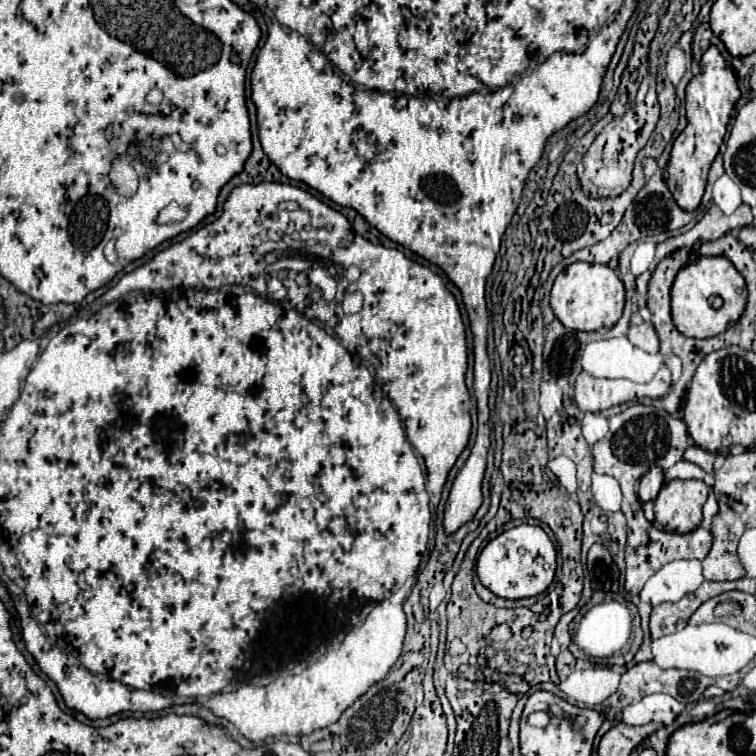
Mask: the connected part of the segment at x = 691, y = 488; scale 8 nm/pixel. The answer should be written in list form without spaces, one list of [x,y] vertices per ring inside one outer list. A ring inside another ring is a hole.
[[[670,480],[654,500],[656,522],[668,532],[692,532],[702,522],[708,486],[702,480]]]

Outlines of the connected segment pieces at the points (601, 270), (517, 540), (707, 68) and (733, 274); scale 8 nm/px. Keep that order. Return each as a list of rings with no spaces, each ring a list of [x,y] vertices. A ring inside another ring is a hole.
[[[574,262],[556,276],[552,292],[550,292],[550,306],[556,318],[566,328],[582,330],[582,332],[612,328],[622,316],[624,284],[616,276],[616,272],[610,270],[606,264],[590,266],[590,262]]]
[[[530,524],[516,526],[490,540],[480,552],[476,562],[476,574],[480,582],[490,592],[510,600],[530,598],[544,592],[554,578],[554,570],[556,570],[554,544],[550,542],[548,534],[540,526],[530,526]]]
[[[710,46],[702,54],[700,74],[696,74],[686,86],[688,124],[680,132],[680,136],[674,140],[670,160],[666,166],[666,184],[682,210],[690,212],[690,210],[698,208],[702,194],[704,194],[710,164],[714,162],[714,158],[720,150],[720,144],[726,134],[726,126],[732,116],[732,108],[738,102],[738,98],[740,98],[740,90],[738,90],[732,68],[726,66],[720,50],[716,46]]]
[[[702,256],[698,262],[680,268],[680,272],[674,278],[670,298],[672,320],[676,328],[690,338],[710,338],[722,334],[730,324],[734,324],[742,316],[746,308],[748,290],[742,274],[726,256]],[[714,294],[718,294],[724,302],[718,310],[708,304],[708,298]]]

